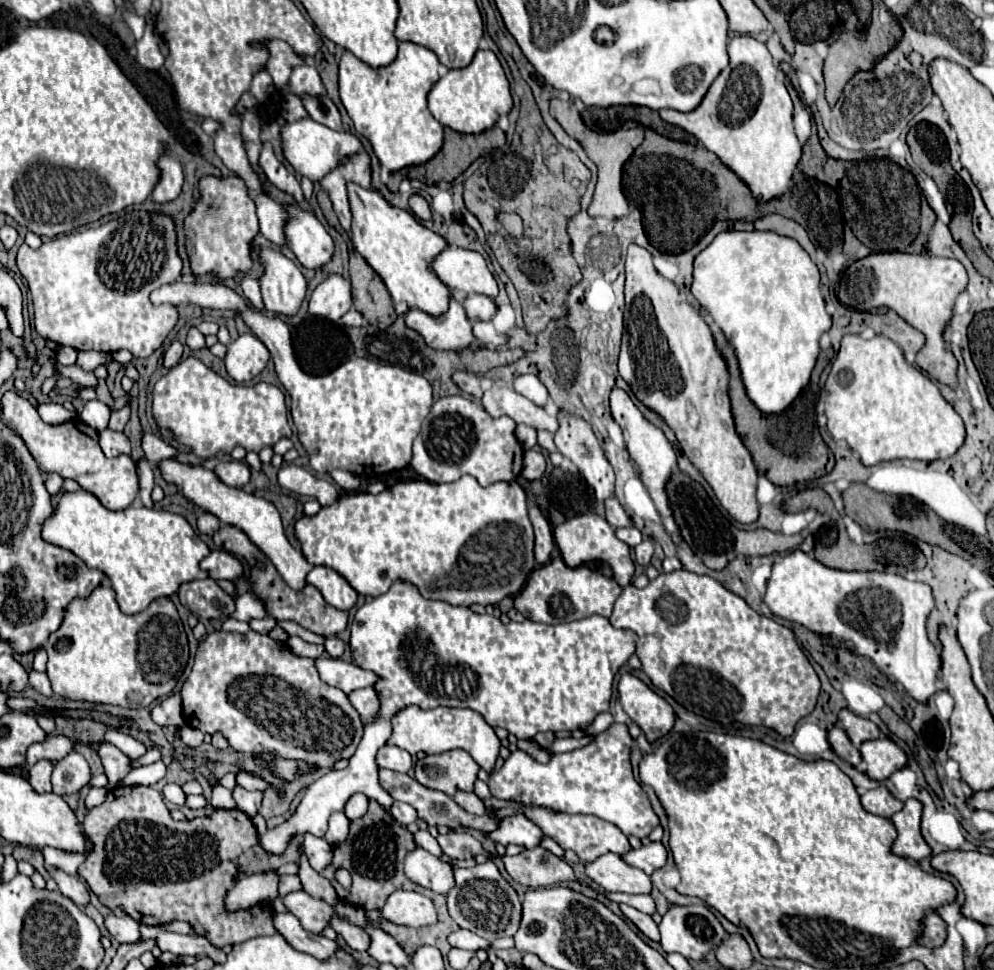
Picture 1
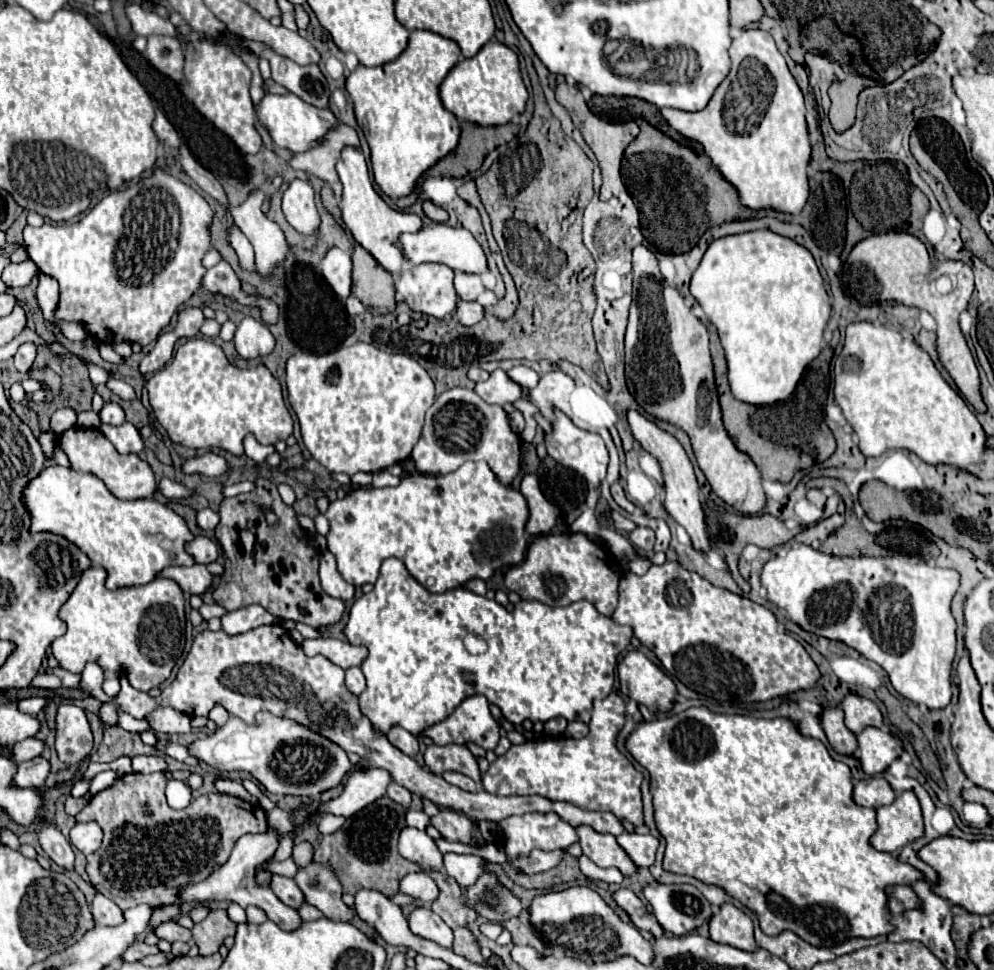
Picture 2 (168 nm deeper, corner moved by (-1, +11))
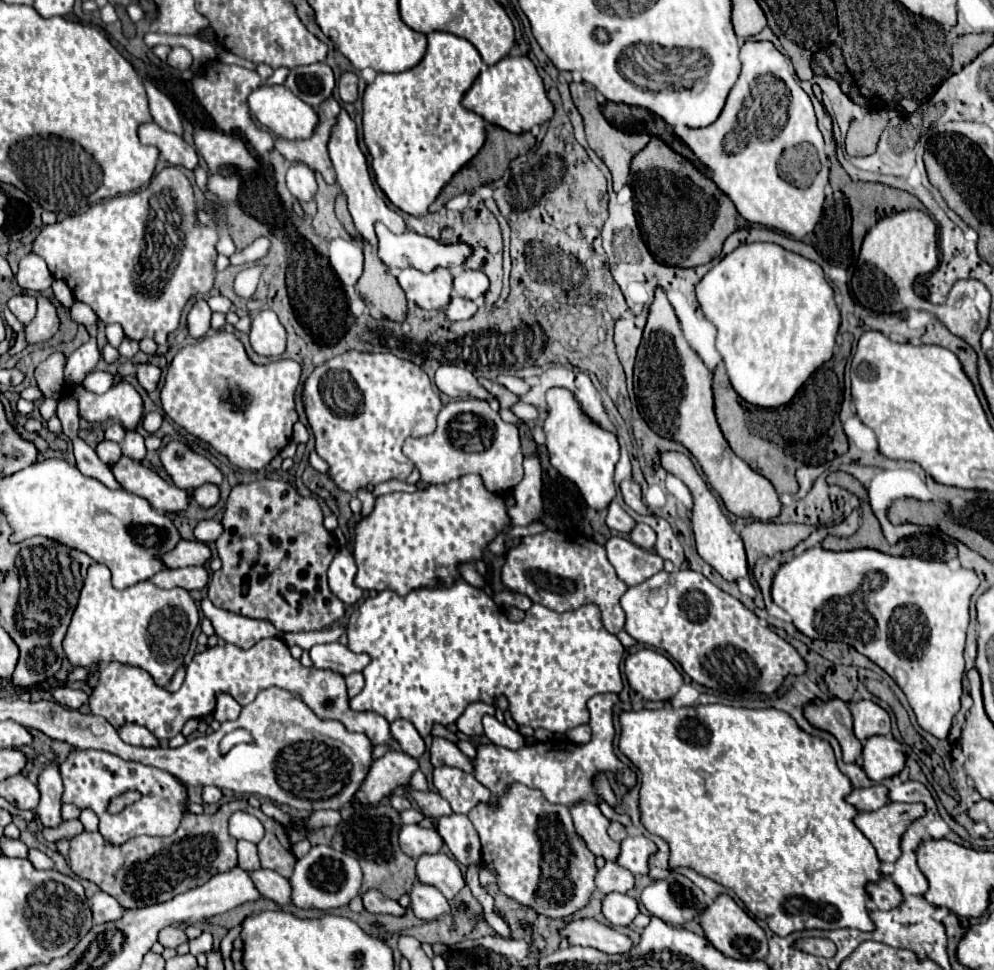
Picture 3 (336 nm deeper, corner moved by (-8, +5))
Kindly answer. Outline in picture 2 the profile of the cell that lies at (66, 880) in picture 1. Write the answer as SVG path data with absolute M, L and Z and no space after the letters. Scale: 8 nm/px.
M42 820L42 826L38 830L38 838L40 838L40 846L42 850L62 868L72 870L74 868L74 852L70 842L64 838L64 834L50 822Z

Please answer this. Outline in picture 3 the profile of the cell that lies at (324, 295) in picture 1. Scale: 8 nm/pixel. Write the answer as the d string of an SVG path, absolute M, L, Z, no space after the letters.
M335 238L329 246L329 264L345 288L353 288L363 270L363 252L357 240Z

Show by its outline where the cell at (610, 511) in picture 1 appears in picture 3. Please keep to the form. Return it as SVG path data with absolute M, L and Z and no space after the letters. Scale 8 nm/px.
M629 478L629 480L623 480L623 482L621 482L621 494L623 494L625 504L627 504L631 510L635 510L635 512L641 514L641 516L647 514L647 508L645 508L645 504L641 502L641 486L639 486L637 482L633 482L631 478Z

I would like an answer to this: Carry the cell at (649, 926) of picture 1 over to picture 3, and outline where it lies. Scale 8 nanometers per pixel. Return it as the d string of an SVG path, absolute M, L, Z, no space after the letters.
M609 894L609 898L603 898L603 914L611 926L629 926L639 914L637 900L623 894Z

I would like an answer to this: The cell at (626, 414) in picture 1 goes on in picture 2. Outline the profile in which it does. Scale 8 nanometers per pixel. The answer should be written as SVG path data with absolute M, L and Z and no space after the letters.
M630 410L628 412L628 424L630 424L630 430L634 434L634 438L640 442L640 446L658 458L660 466L662 466L662 472L664 472L664 480L666 480L666 500L664 500L664 508L668 510L668 514L686 528L686 532L690 534L692 538L692 546L698 550L698 552L710 552L714 550L714 544L710 540L710 534L706 532L706 510L704 510L704 504L700 500L700 486L698 486L698 480L696 480L696 474L694 474L694 468L692 468L692 462L688 460L684 448L680 446L680 442L660 430L654 422L650 422L648 418L644 418L642 414Z

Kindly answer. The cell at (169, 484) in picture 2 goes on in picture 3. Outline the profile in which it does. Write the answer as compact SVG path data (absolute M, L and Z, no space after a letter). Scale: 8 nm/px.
M203 484L195 490L191 490L191 502L193 500L203 508L211 508L219 502L219 488L215 484Z

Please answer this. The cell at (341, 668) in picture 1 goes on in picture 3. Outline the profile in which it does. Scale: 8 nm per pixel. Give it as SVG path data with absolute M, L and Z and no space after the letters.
M339 642L317 644L309 650L309 654L311 654L311 660L313 660L315 668L335 670L343 676L347 676L351 672L361 672L371 662L369 654L355 654Z

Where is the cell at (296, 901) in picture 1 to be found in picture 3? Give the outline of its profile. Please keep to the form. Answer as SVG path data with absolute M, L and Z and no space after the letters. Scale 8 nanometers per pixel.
M255 870L251 872L251 880L255 884L255 888L269 900L277 902L279 906L291 904L291 884L287 878L283 878L281 874L273 872L273 870Z

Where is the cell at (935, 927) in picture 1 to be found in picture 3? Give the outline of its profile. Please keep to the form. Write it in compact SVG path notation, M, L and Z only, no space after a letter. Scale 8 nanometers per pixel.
M883 876L877 884L869 884L867 892L879 910L893 910L903 902L899 886L895 886L895 882L889 876Z

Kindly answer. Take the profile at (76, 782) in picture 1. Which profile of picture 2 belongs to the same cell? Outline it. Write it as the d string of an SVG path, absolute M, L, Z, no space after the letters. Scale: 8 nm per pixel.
M60 704L56 714L56 752L66 764L88 758L92 750L92 732L82 708Z

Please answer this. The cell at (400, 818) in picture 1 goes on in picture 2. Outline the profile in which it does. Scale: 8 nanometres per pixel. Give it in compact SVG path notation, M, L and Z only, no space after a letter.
M392 782L392 784L390 784L390 788L388 788L386 796L388 796L388 798L392 798L394 802L402 804L404 808L408 808L408 806L410 806L410 792L408 792L406 788L402 788L400 784L396 784L396 782Z

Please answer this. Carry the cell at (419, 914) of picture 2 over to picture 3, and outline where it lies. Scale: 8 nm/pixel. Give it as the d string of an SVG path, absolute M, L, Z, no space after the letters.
M417 882L409 894L411 894L411 908L417 918L439 920L439 918L451 916L451 908L449 908L445 896L437 888L421 886Z

